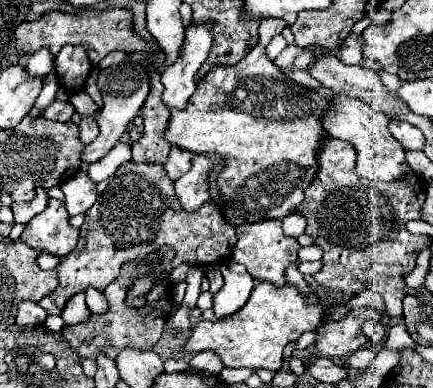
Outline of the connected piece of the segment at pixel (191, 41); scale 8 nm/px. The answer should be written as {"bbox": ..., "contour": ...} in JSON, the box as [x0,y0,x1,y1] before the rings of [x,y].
{"bbox":[161,24,211,110],"contour":[[[191,24],[185,30],[185,44],[183,44],[183,54],[177,58],[177,62],[169,68],[163,70],[161,74],[161,84],[165,86],[163,90],[163,102],[167,108],[175,108],[175,110],[185,110],[187,102],[191,98],[191,94],[195,92],[195,80],[193,76],[197,74],[197,70],[201,68],[201,64],[205,62],[207,54],[211,48],[211,24]]]}

